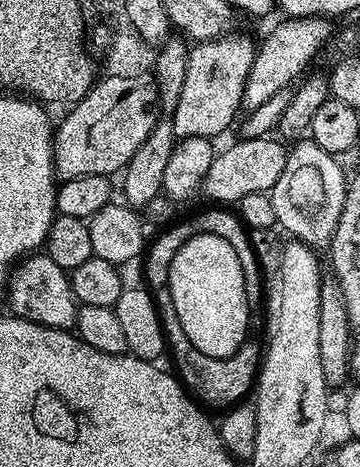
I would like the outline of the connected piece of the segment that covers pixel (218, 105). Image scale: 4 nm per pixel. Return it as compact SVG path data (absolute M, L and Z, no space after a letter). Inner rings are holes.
M234 35L198 42L189 49L184 86L172 109L174 134L179 141L195 140L201 136L215 138L233 122L234 114L242 108L242 95L254 61L256 44L246 36Z

